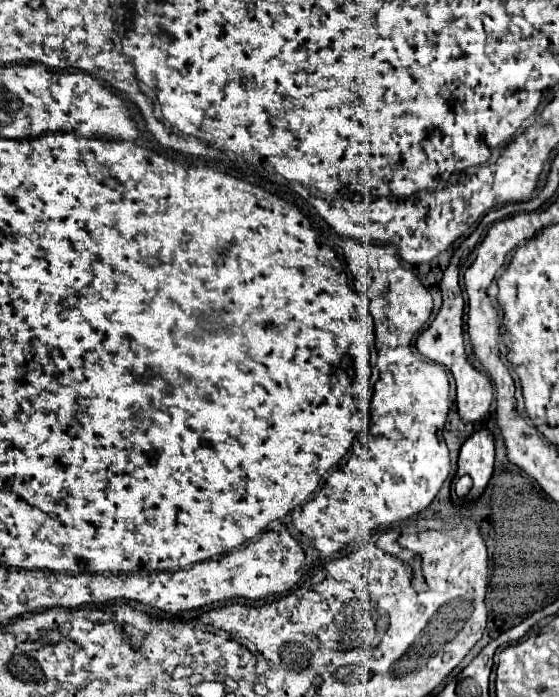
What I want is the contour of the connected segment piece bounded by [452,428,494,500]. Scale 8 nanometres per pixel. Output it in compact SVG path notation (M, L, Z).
M482 428L462 444L458 456L458 469L452 483L455 484L460 477L468 474L474 482L468 500L474 500L484 492L492 476L492 464L494 464L494 434Z

